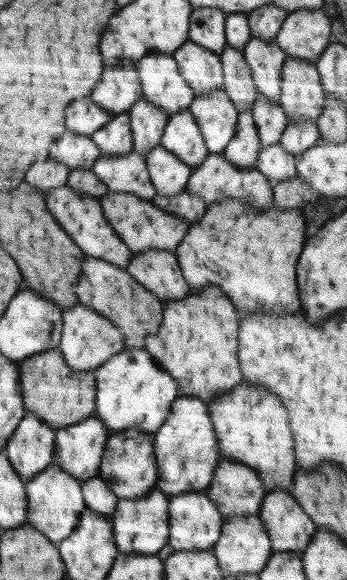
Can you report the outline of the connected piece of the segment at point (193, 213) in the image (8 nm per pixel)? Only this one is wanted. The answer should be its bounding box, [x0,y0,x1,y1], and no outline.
[151,189,208,225]

